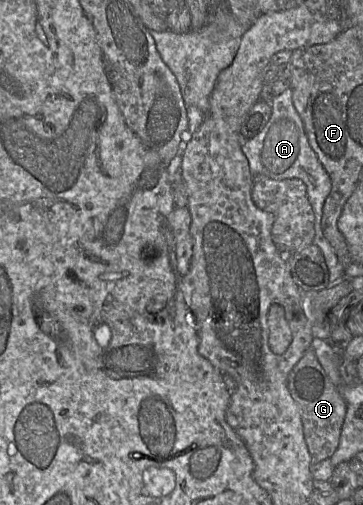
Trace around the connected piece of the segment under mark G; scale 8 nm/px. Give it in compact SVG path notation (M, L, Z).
M312 347L304 353L290 371L287 388L300 411L304 439L311 457L311 464L330 459L339 444L347 406L337 386L332 383L320 365Z

